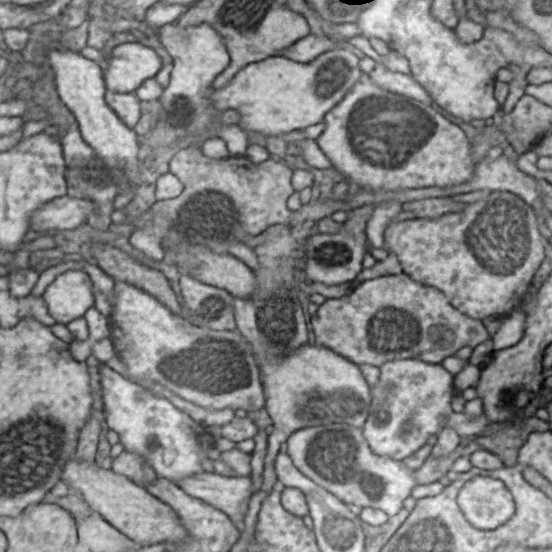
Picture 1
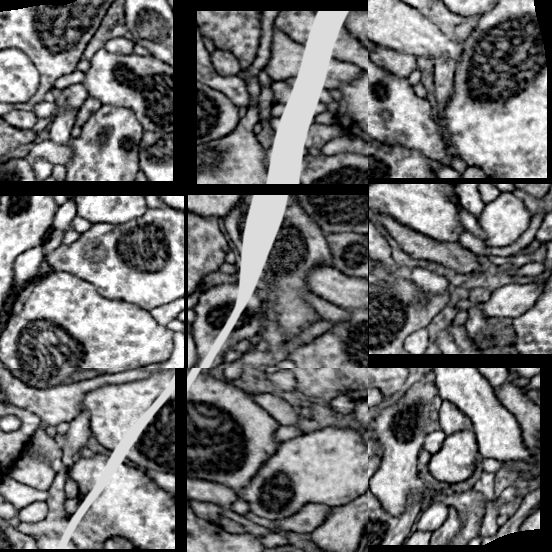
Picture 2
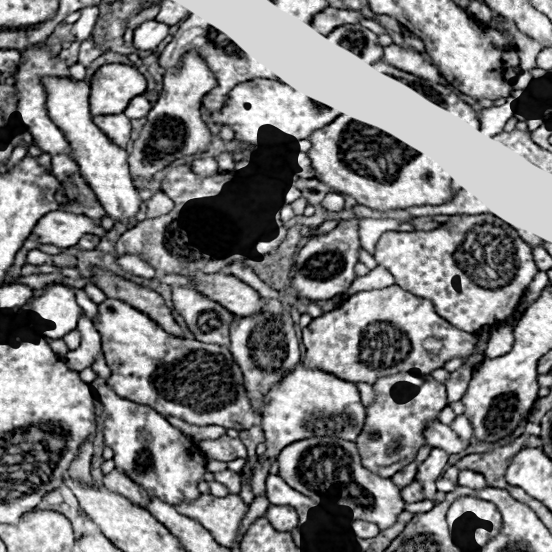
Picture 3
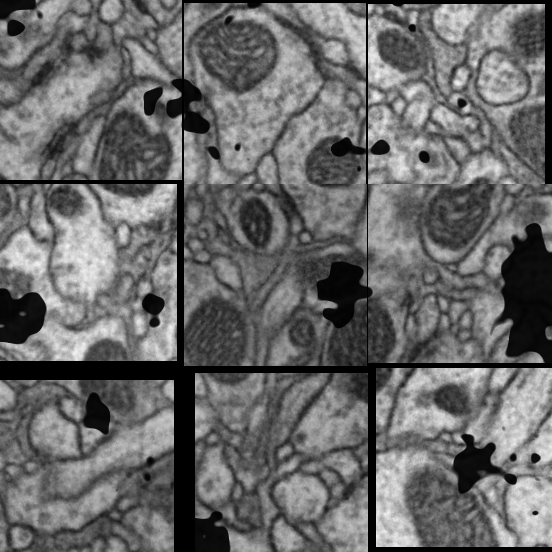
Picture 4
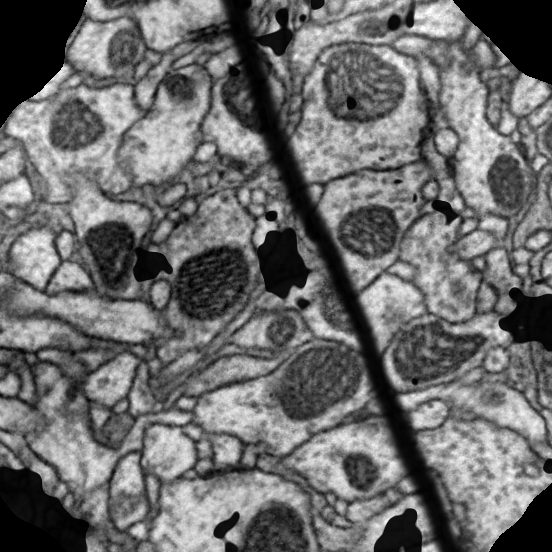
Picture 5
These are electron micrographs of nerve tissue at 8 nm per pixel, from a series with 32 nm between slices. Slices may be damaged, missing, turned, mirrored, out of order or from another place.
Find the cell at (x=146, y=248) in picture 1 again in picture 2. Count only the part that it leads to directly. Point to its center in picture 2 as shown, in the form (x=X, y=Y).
(x=432, y=282)

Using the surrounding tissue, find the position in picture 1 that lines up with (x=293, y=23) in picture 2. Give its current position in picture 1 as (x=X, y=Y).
(x=221, y=529)

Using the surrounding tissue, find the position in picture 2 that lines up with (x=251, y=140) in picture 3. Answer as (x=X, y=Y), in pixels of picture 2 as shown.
(x=343, y=436)

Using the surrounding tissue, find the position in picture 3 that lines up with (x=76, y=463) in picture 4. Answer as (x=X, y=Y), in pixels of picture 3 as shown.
(x=83, y=113)

